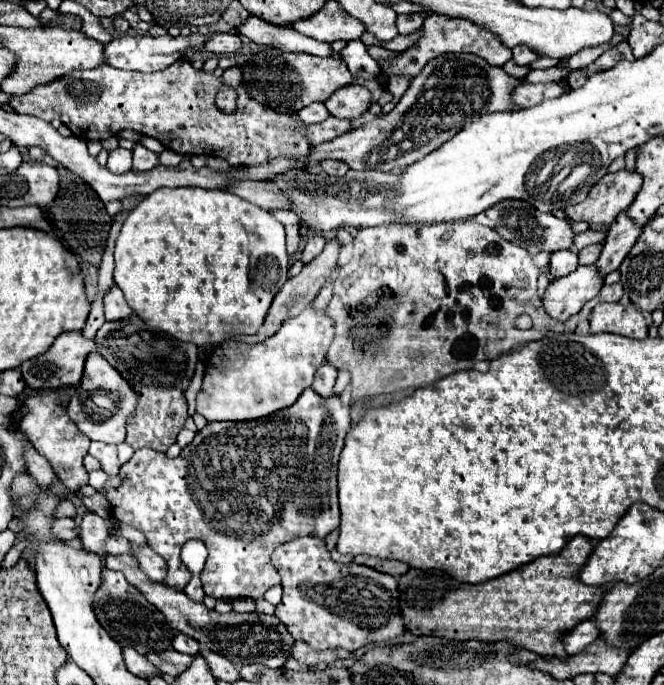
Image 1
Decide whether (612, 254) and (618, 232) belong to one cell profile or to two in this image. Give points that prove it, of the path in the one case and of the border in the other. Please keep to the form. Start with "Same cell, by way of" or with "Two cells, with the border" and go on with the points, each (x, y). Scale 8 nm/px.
Same cell, by way of (611, 241)

